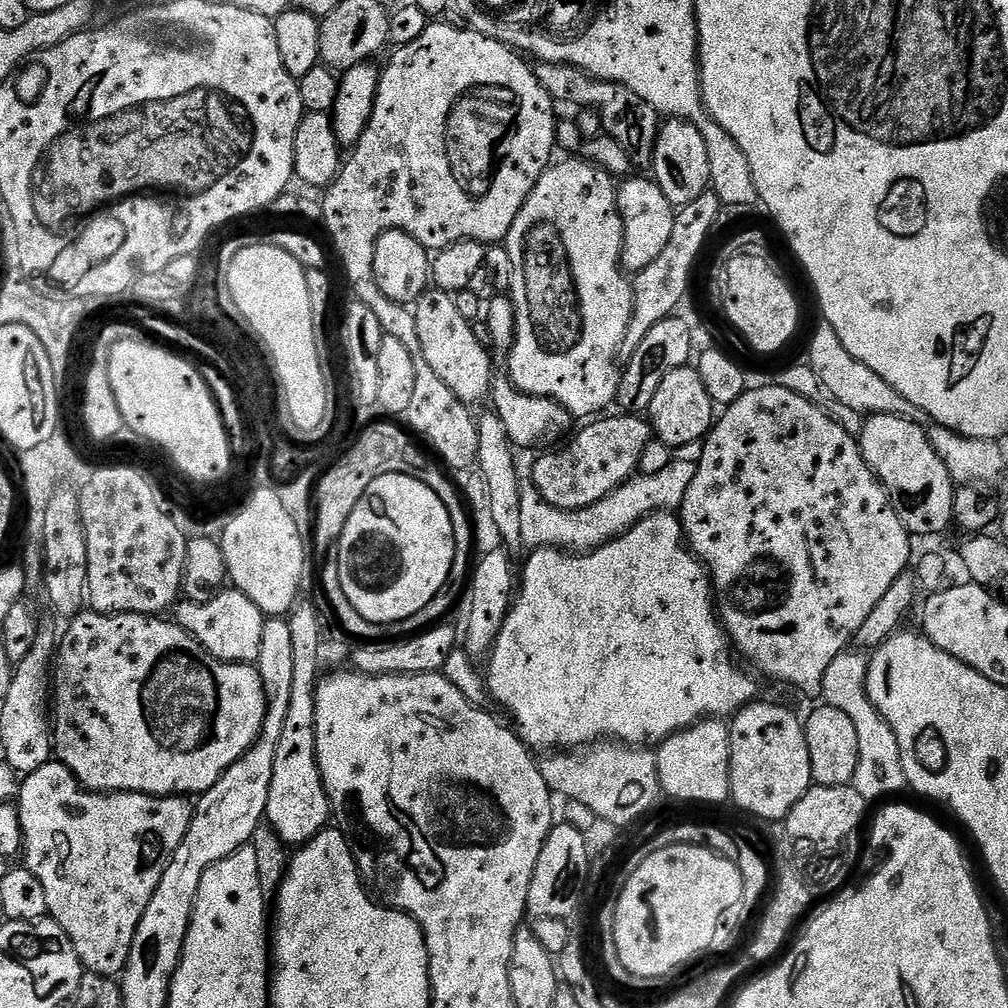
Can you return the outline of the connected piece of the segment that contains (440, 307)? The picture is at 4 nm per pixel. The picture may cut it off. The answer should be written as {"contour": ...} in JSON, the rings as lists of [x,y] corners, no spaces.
{"contour":[[[429,290],[414,305],[418,342],[422,342],[422,354],[434,369],[434,374],[454,390],[457,400],[469,406],[477,406],[489,399],[494,375],[494,360],[485,341],[476,337],[473,321],[458,314],[455,299],[449,293]]]}

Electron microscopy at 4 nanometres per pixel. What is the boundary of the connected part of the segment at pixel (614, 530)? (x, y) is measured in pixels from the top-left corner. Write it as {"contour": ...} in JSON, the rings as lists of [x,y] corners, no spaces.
{"contour":[[[676,458],[668,463],[665,469],[652,475],[639,473],[618,490],[608,494],[606,498],[600,499],[590,507],[578,509],[554,507],[546,502],[531,484],[523,485],[520,491],[523,545],[530,546],[529,549],[532,550],[556,547],[574,554],[583,554],[600,548],[601,545],[628,532],[640,520],[644,520],[654,512],[672,512],[679,509],[696,473],[697,466],[693,459]]]}

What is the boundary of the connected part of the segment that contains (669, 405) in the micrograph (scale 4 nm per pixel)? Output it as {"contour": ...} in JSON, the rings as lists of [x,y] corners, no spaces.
{"contour":[[[685,366],[670,370],[666,374],[662,386],[654,393],[654,402],[650,402],[646,419],[652,426],[655,439],[660,440],[670,449],[679,450],[687,444],[699,445],[712,430],[714,423],[714,405],[710,394],[706,394],[706,386],[702,386],[702,378],[695,367]]]}

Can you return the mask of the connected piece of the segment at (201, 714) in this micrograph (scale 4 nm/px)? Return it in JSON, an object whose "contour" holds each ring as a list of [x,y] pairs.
{"contour":[[[85,610],[67,621],[68,629],[65,630],[64,636],[62,632],[59,637],[54,657],[54,703],[50,708],[54,719],[50,724],[50,735],[59,763],[65,764],[75,774],[81,786],[93,792],[143,792],[146,796],[195,797],[210,790],[210,786],[218,782],[218,778],[227,768],[234,766],[238,758],[242,758],[252,749],[252,743],[260,736],[268,697],[264,695],[264,687],[260,684],[256,667],[251,664],[226,664],[223,660],[215,660],[189,632],[185,632],[171,619],[164,619],[168,618],[161,618],[159,615],[143,616],[133,612],[104,616],[100,612]]]}

